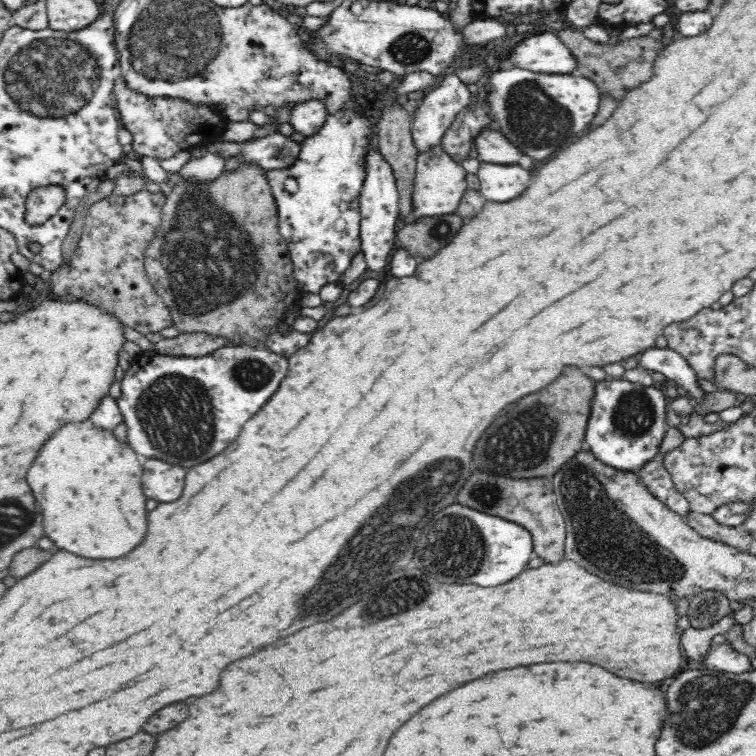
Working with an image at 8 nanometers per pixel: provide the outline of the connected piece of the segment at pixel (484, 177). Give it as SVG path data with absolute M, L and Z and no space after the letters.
M481 161L477 172L480 192L486 200L508 202L520 196L530 184L530 171L518 164L492 164Z

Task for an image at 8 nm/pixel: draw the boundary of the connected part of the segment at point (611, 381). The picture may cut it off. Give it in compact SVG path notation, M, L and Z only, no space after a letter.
M606 378L595 383L591 413L585 430L584 445L598 461L622 471L633 471L653 459L664 456L684 442L678 427L666 428L666 412L670 401L662 387L643 386L624 378Z

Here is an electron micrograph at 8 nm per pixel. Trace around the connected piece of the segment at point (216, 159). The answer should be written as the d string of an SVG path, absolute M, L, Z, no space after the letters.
M208 151L202 157L192 159L178 171L182 181L194 181L199 184L209 183L211 180L218 178L224 170L224 157L220 153Z

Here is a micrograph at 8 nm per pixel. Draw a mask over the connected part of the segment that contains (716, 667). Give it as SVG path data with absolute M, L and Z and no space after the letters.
M719 634L712 638L710 650L706 658L702 660L706 668L713 671L731 672L742 674L746 670L752 670L752 663L747 655L738 653L726 640L725 634Z

